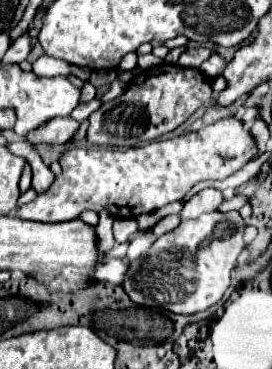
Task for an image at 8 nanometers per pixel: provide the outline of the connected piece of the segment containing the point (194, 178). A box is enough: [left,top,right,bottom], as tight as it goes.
[16,118,256,224]

